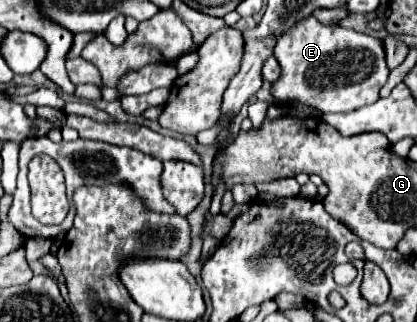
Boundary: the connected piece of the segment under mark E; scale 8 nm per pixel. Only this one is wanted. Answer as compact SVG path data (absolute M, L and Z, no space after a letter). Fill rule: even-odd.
M302 19L298 27L278 37L274 55L282 67L280 79L272 85L278 103L300 101L322 113L348 113L376 103L390 75L382 39L344 27L322 27L314 19Z

